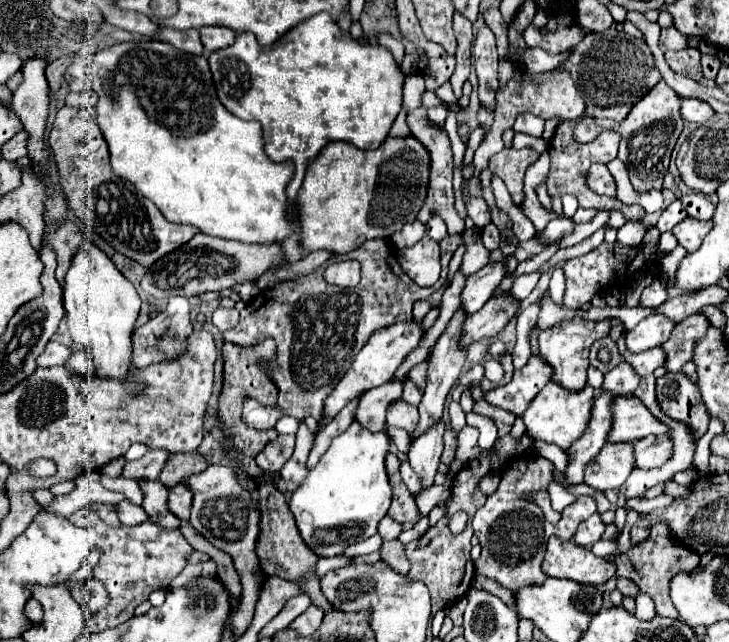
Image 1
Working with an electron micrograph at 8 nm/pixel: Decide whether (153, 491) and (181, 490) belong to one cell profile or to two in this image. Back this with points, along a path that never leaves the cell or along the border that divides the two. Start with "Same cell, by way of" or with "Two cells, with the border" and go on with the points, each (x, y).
Two cells, with the border (169, 489), (169, 496), (167, 497), (168, 508), (181, 521)

